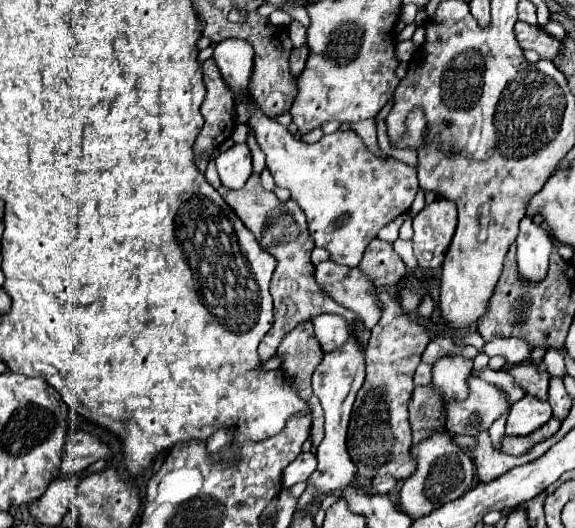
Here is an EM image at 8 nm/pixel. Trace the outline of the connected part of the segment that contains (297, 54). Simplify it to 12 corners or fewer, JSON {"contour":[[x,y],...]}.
{"contour":[[308,45],[292,49],[290,71],[298,77],[308,61]]}

